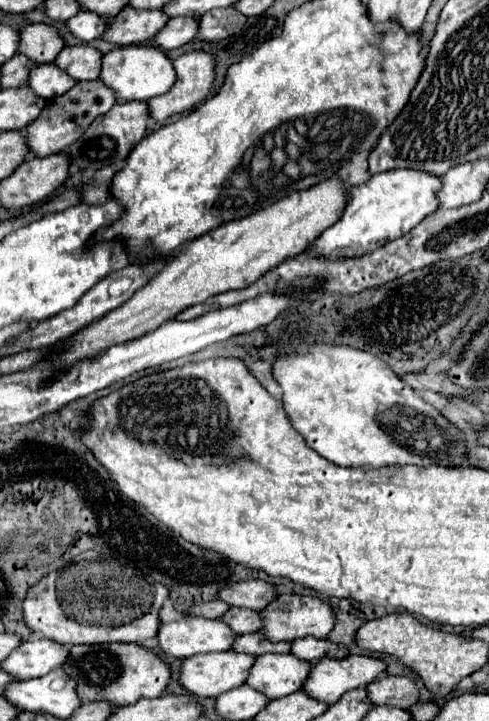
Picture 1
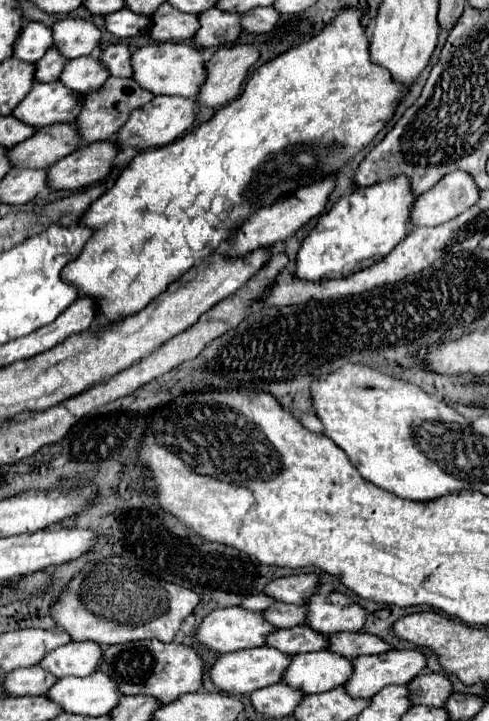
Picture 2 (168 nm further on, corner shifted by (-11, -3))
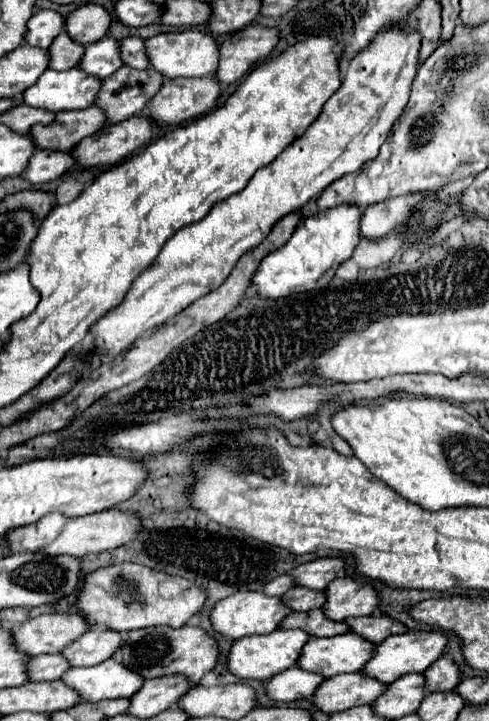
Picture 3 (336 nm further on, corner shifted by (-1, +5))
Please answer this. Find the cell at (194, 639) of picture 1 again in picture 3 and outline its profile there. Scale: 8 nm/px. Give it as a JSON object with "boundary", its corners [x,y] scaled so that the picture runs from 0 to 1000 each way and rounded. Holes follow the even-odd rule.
{"boundary":[[[497,820],[497,822],[472,825],[468,831],[452,831],[452,836],[444,836],[427,850],[427,861],[448,881],[464,886],[493,886],[505,881],[534,881],[534,878],[562,875],[575,859],[591,850],[595,845],[587,845],[571,828],[550,828],[534,820]]]}

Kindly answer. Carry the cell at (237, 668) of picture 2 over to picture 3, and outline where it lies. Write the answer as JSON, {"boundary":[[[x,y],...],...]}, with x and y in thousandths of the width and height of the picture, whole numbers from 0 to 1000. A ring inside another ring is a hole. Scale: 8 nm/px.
{"boundary":[[[566,872],[566,875],[546,878],[546,881],[521,881],[521,883],[485,886],[472,895],[472,903],[464,908],[464,931],[476,933],[489,942],[509,939],[509,942],[546,945],[558,936],[566,936],[566,933],[599,925],[607,920],[607,911],[611,911],[620,895],[628,889],[632,889],[632,881],[620,878],[620,875],[611,875],[611,872],[587,872],[587,875],[583,872]]]}

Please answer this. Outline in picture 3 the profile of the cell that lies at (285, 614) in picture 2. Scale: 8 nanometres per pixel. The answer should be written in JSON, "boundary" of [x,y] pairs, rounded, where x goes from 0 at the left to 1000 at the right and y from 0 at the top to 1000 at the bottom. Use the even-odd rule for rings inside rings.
{"boundary":[[[599,814],[599,820],[587,820],[575,831],[583,831],[583,839],[595,847],[632,847],[632,845],[652,845],[665,836],[665,822],[636,820],[624,814]]]}

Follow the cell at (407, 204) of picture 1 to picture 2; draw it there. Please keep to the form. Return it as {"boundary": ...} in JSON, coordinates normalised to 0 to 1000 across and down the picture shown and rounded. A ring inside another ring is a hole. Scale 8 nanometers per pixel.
{"boundary":[[[832,248],[771,254],[767,259],[722,265],[693,276],[677,293],[652,301],[648,312],[620,331],[599,381],[624,390],[697,387],[783,359],[832,326],[840,282],[849,282],[849,270],[832,268]]]}

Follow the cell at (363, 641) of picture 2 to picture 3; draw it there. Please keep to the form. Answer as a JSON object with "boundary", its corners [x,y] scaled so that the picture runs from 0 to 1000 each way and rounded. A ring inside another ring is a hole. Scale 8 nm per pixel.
{"boundary":[[[755,853],[755,856],[730,856],[730,859],[710,859],[714,875],[759,889],[759,892],[779,892],[796,881],[812,881],[832,875],[828,867],[816,861],[791,856],[791,853]]]}

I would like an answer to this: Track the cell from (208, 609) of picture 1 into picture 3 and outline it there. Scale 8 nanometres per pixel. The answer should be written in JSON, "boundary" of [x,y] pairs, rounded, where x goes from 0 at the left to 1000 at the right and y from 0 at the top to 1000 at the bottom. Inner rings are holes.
{"boundary":[[[575,798],[575,800],[542,809],[538,822],[542,822],[542,825],[558,825],[558,828],[575,828],[575,825],[579,825],[587,817],[595,817],[595,814],[599,814],[599,803],[595,803],[591,798]]]}

